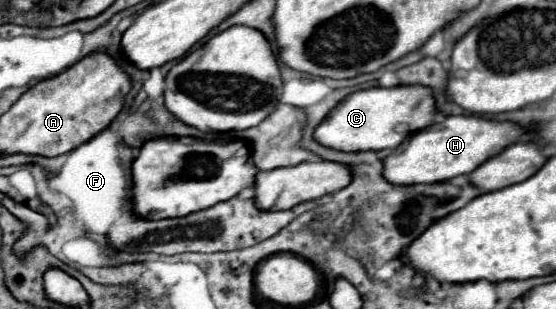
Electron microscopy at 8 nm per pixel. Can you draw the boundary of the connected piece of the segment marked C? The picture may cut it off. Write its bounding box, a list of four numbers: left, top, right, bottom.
[314,85,434,151]

